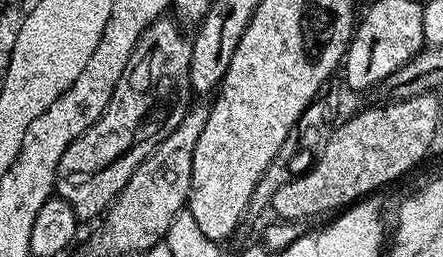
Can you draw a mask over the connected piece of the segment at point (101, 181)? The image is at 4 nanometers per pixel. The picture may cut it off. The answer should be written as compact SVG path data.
M174 18L154 19L141 33L106 111L85 133L75 136L57 165L55 191L73 205L73 213L81 221L98 220L125 189L137 165L181 125L193 102L190 61L191 39Z

